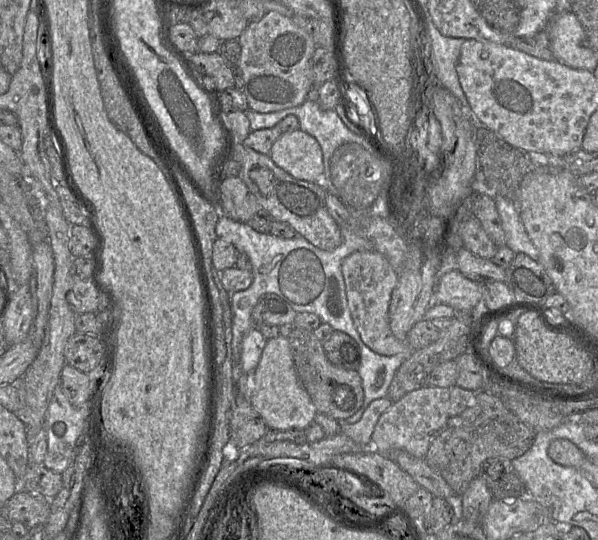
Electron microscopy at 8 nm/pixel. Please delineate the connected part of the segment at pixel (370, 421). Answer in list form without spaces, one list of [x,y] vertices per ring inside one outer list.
[[[389,397],[373,400],[362,418],[354,424],[340,424],[341,433],[350,437],[361,446],[370,447],[374,428],[383,412],[393,404]]]

